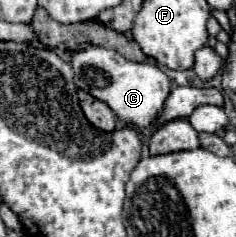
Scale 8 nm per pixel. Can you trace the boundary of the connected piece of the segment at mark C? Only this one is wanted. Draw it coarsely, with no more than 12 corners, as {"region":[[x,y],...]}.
{"region":[[73,51],[75,85],[149,127],[171,91],[153,63]]}

